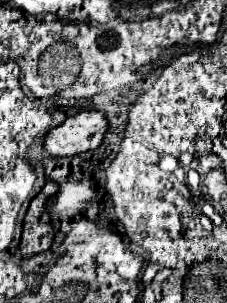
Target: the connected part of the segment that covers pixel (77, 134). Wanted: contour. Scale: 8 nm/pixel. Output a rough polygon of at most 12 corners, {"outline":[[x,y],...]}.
{"outline":[[80,112],[48,132],[50,156],[100,146],[106,118]]}

